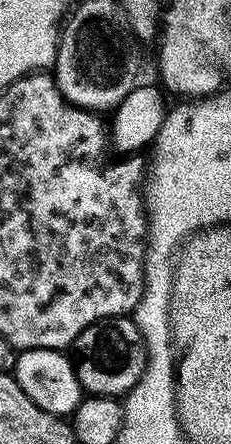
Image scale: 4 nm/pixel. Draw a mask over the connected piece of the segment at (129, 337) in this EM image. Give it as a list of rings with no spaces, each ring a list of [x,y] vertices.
[[[131,316],[108,317],[105,321],[95,321],[82,335],[78,335],[74,346],[74,364],[85,394],[97,397],[119,398],[126,395],[138,383],[146,367],[146,347],[138,327]]]

